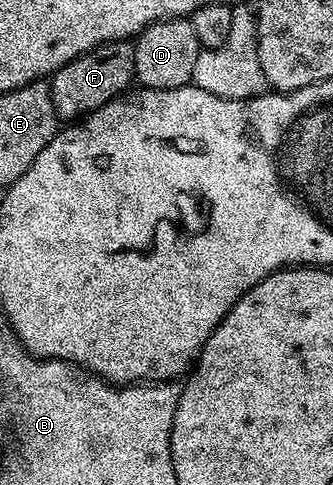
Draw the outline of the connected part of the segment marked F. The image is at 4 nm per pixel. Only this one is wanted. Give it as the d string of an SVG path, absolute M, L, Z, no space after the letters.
M129 40L107 41L89 53L82 53L72 63L60 67L49 78L52 107L63 122L85 118L131 88L134 76L134 47Z

